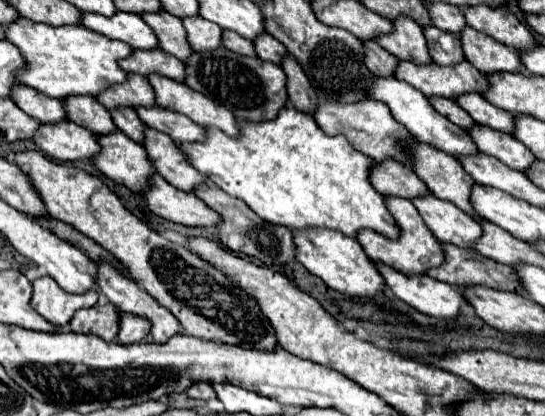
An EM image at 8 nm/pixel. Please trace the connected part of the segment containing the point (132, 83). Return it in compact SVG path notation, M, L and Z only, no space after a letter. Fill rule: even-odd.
M128 74L126 84L104 90L102 94L96 96L96 100L102 102L104 106L108 106L110 110L114 110L118 106L126 106L126 108L158 106L156 94L154 94L148 78L142 78L138 74Z

